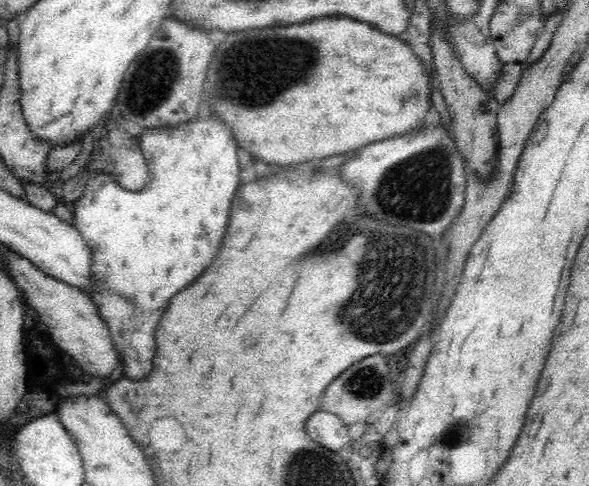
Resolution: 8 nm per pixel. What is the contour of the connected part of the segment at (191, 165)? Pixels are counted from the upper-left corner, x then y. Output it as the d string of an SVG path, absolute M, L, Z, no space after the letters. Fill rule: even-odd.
M211 112L209 118L196 117L171 129L146 129L135 132L135 134L138 141L140 141L140 149L142 149L142 155L144 155L149 169L149 180L144 185L144 188L138 192L128 191L116 183L116 180L110 174L100 172L100 174L93 175L88 180L81 197L70 205L73 212L73 224L79 230L88 247L90 247L90 251L92 251L93 284L88 288L88 296L90 296L92 302L96 303L98 314L104 319L104 323L106 323L106 327L110 331L112 343L114 343L114 347L118 351L118 362L121 362L123 366L123 376L134 381L144 378L152 370L152 358L156 354L154 332L156 332L156 326L158 326L162 314L166 312L166 306L170 304L170 298L178 290L182 290L190 282L194 282L206 270L206 266L214 260L214 256L216 256L216 252L220 248L220 242L222 242L222 238L226 234L232 198L236 196L235 192L242 184L239 174L236 140L234 135L232 135L232 131L230 131L230 127L224 121L220 121L220 117L216 113Z

